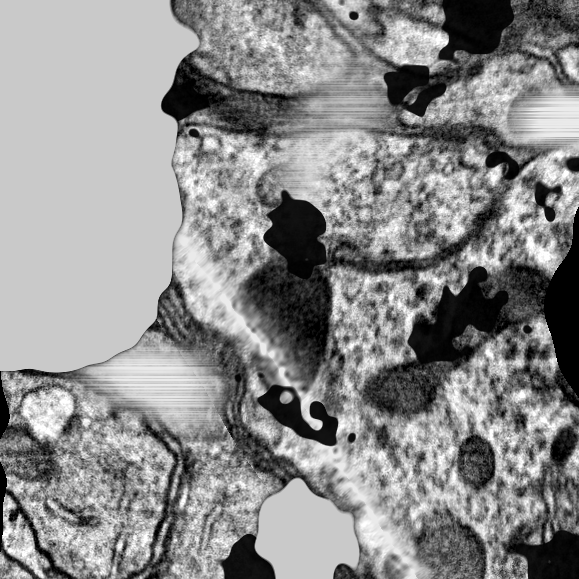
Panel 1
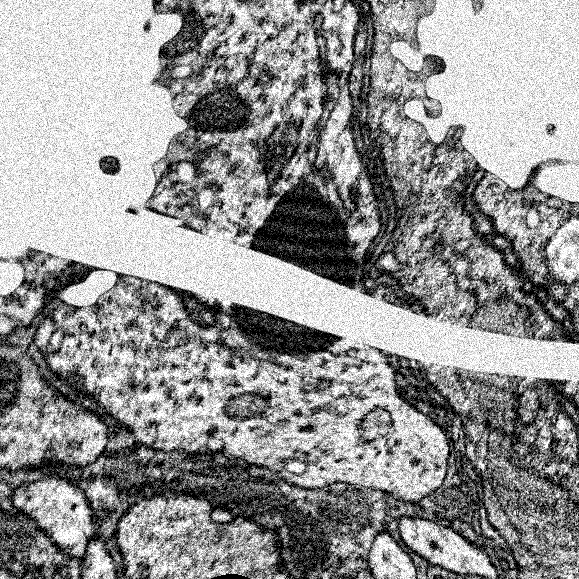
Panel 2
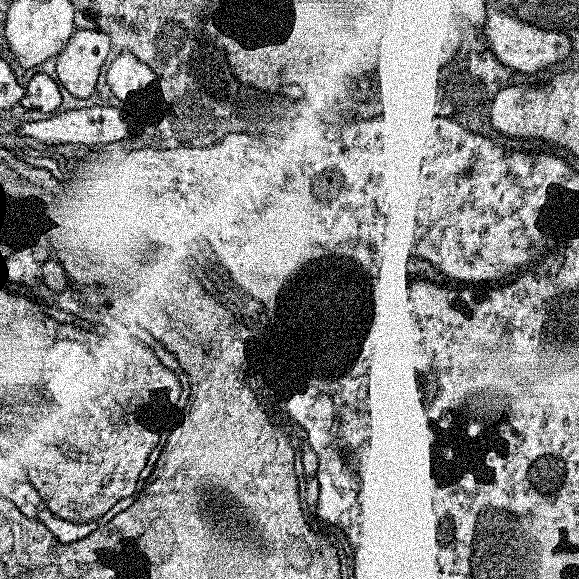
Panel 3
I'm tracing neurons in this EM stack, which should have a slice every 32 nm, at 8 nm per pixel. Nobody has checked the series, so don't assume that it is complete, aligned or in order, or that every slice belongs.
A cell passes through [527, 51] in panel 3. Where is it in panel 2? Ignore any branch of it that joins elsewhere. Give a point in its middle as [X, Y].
[62, 511]

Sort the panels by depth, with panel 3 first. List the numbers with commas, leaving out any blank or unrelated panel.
3, 2, 1

